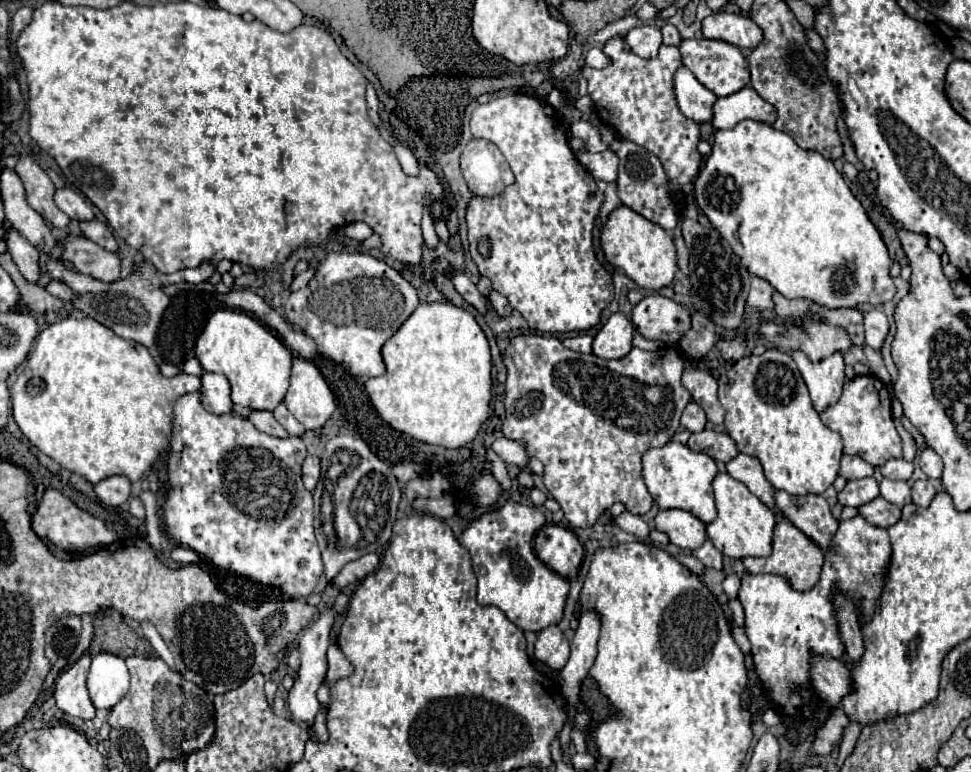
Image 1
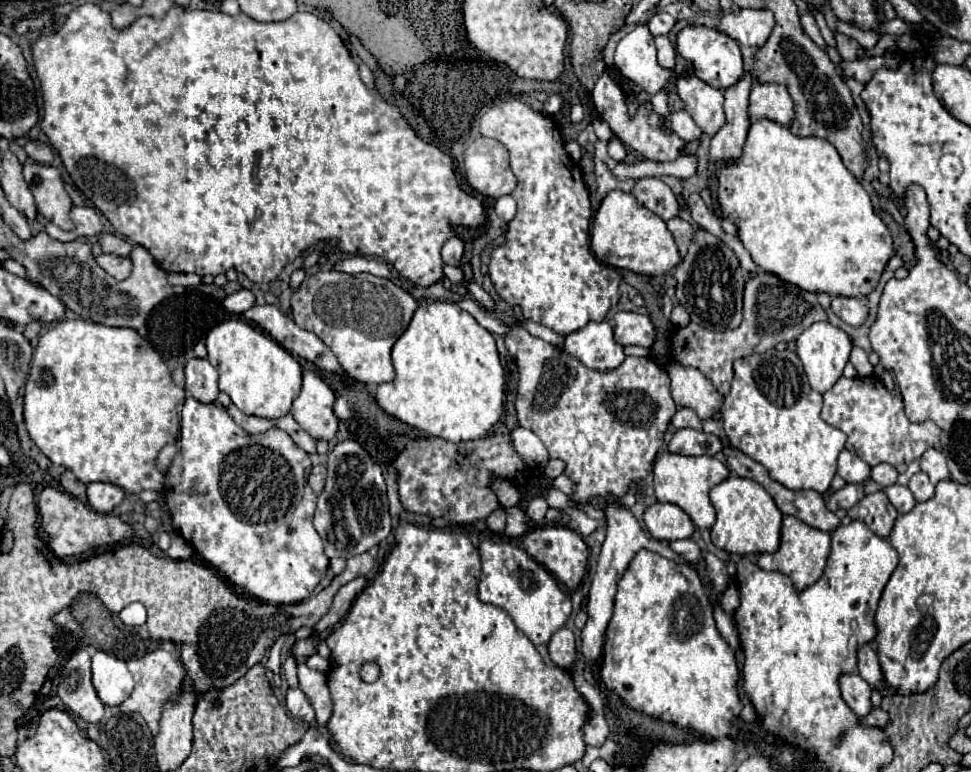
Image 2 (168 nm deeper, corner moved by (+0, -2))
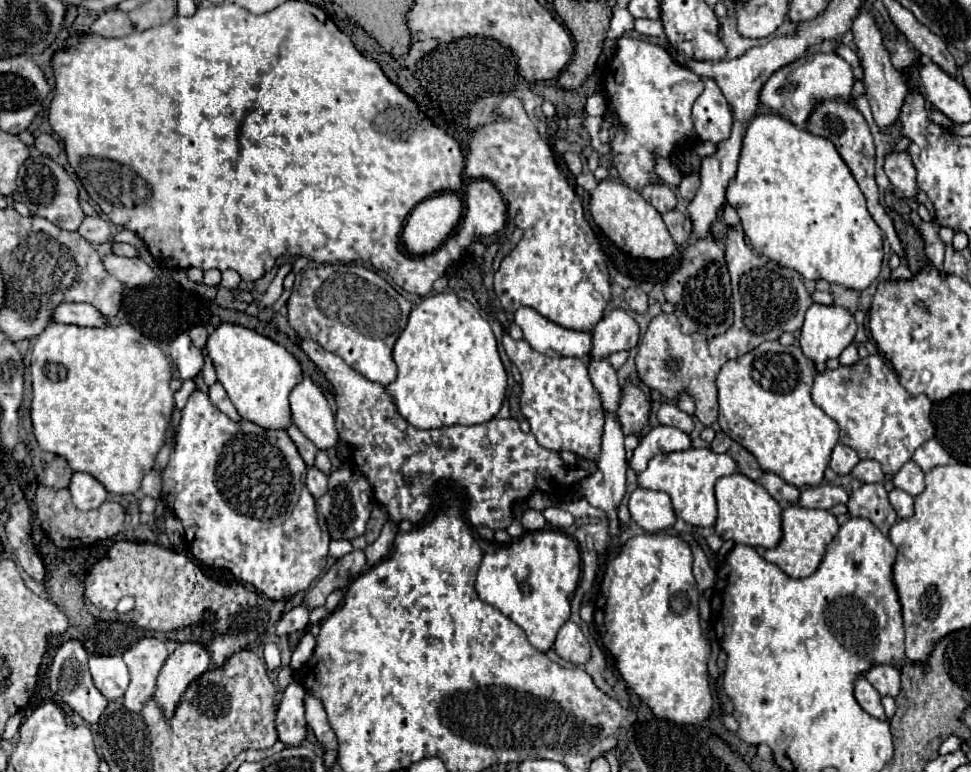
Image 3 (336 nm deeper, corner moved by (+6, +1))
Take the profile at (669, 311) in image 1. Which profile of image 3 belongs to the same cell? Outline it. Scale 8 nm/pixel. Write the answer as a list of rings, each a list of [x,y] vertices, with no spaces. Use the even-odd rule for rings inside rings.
[[[611,310],[591,332],[591,358],[605,360],[613,352],[635,348],[637,342],[637,322],[625,310]]]

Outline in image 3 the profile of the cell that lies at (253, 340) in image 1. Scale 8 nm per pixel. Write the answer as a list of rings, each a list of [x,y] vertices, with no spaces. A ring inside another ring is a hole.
[[[221,324],[215,328],[207,340],[207,350],[215,364],[217,380],[225,386],[243,420],[255,422],[261,428],[287,428],[291,424],[289,394],[303,378],[301,366],[291,352],[271,338],[237,324]]]

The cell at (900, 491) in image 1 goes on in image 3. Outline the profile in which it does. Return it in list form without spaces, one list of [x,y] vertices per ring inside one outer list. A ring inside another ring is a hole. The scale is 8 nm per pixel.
[[[895,488],[889,492],[889,500],[897,512],[899,518],[909,518],[913,516],[913,496],[909,496],[907,492]]]

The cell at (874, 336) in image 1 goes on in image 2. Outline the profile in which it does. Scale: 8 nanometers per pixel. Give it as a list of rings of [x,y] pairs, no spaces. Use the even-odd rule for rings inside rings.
[[[835,297],[831,311],[851,327],[861,327],[869,317],[867,301],[855,297]]]

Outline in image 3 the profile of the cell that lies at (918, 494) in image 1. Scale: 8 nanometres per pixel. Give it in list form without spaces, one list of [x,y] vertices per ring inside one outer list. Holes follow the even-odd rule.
[[[909,460],[909,462],[903,464],[903,468],[893,476],[893,484],[895,484],[895,488],[901,488],[901,490],[905,490],[905,492],[911,494],[911,496],[917,496],[917,494],[921,494],[923,488],[925,488],[923,472],[921,472],[921,468],[919,468],[913,460]]]

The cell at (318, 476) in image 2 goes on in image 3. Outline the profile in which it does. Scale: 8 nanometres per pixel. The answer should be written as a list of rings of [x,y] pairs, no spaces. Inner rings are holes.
[[[309,468],[307,470],[307,488],[313,494],[313,498],[323,496],[323,492],[327,492],[327,476],[317,468]]]

